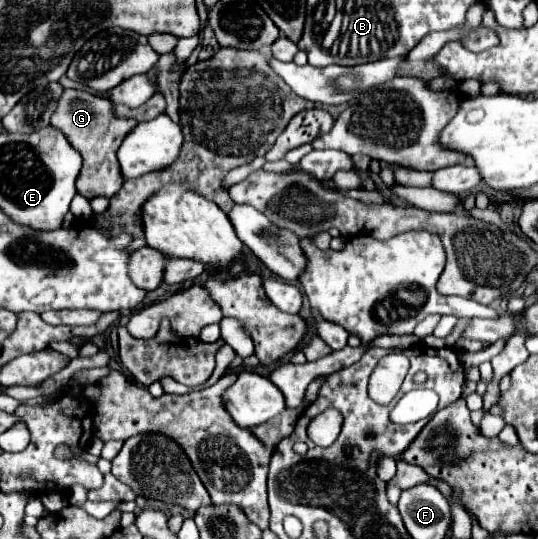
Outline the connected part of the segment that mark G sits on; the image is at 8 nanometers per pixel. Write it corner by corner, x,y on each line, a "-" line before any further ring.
63,90
51,116
51,126
61,130
69,144
83,156
83,168
77,178
77,192
89,200
95,196
111,198
113,194
117,194
123,186
117,148
121,146
123,138
137,126
137,120
117,118
113,112
113,104
107,98
99,98
81,90

